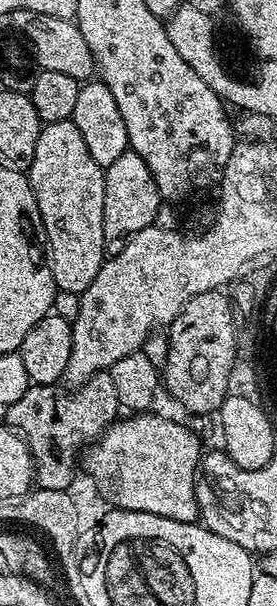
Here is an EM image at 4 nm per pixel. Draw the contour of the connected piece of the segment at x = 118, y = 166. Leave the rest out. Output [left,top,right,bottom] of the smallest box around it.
[103,152,161,255]

